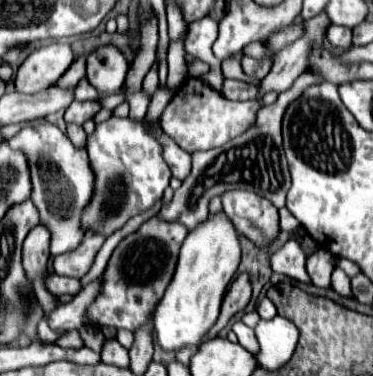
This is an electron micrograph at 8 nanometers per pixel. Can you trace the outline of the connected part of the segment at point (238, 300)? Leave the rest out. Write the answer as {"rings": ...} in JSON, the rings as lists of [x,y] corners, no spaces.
{"rings":[[[241,272],[241,274],[235,278],[235,282],[231,284],[231,288],[227,290],[227,294],[225,294],[225,298],[223,298],[221,316],[219,316],[217,324],[211,328],[211,332],[207,334],[205,340],[215,338],[215,336],[221,332],[221,328],[231,320],[231,316],[233,316],[235,312],[243,310],[243,308],[249,304],[251,290],[253,290],[253,286],[251,286],[251,276],[249,276],[247,272]]]}

